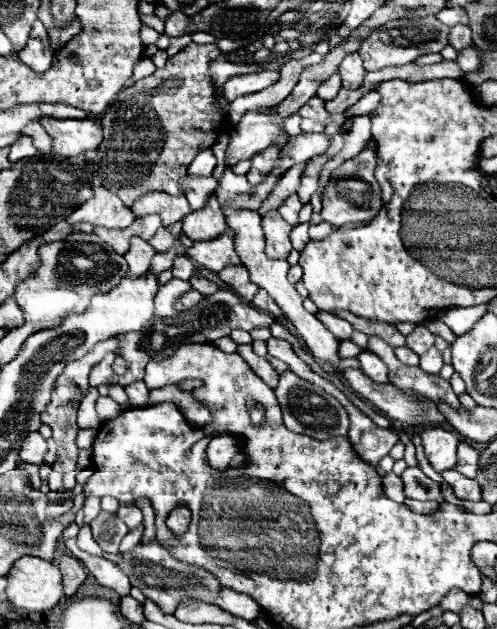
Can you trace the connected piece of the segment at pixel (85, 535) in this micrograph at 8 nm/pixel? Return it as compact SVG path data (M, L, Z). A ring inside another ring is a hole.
M84 525L84 527L80 529L80 533L78 533L78 537L76 537L76 543L78 543L78 547L80 547L82 551L86 551L86 553L90 553L90 555L102 555L102 549L100 549L100 545L92 539L92 533L90 533L90 527L88 527L88 525Z

